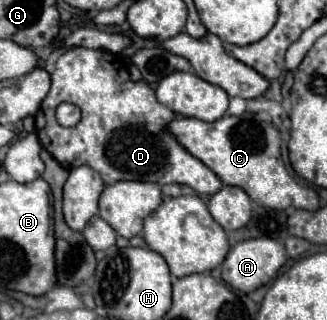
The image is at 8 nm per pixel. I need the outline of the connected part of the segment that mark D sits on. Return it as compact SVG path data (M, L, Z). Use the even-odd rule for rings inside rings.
M70 47L56 61L56 69L52 73L52 87L36 113L36 133L38 133L42 147L62 167L88 165L102 177L102 181L106 185L110 185L114 181L122 181L122 179L150 181L150 183L158 183L158 185L180 183L180 185L192 187L196 193L214 195L222 187L222 181L202 161L198 161L186 149L182 149L180 143L170 133L164 131L166 123L170 123L172 119L174 119L174 113L168 107L164 107L162 103L158 103L154 89L150 89L150 85L146 85L144 81L130 79L126 63L122 61L120 55L106 53L102 49ZM64 101L76 103L82 109L82 121L74 129L68 129L68 131L64 131L64 127L60 127L54 117L58 103L64 103ZM68 133L70 133L70 139L74 139L74 143L72 143L70 151L64 151L64 141L68 139Z

